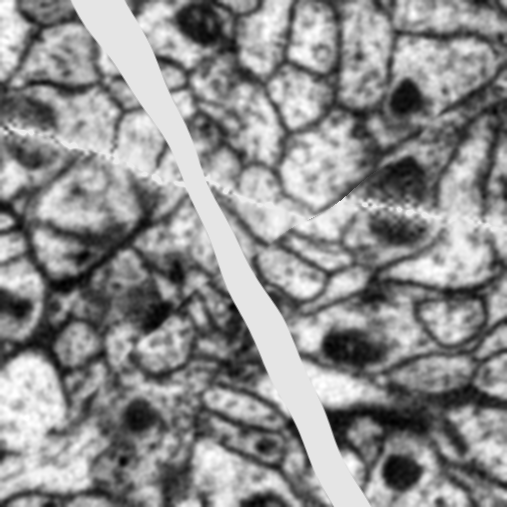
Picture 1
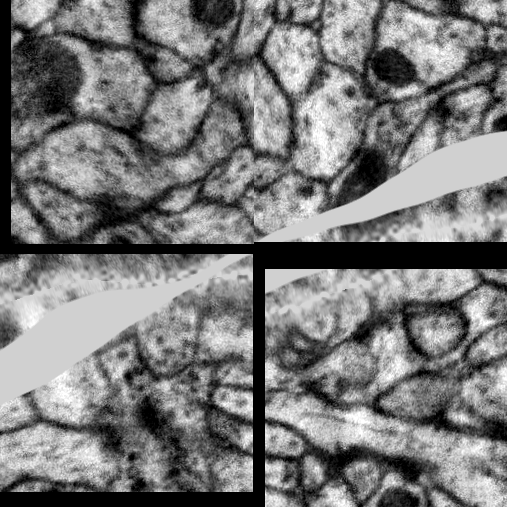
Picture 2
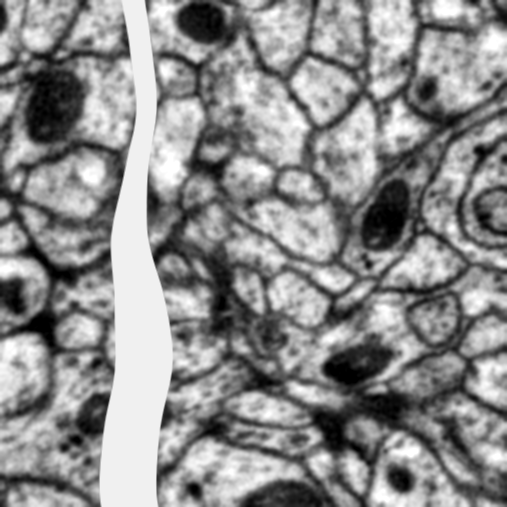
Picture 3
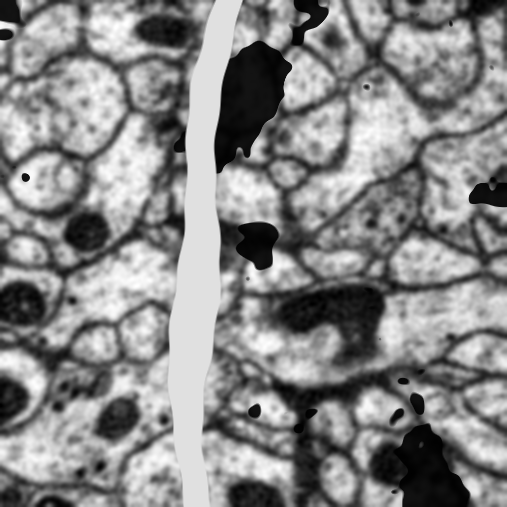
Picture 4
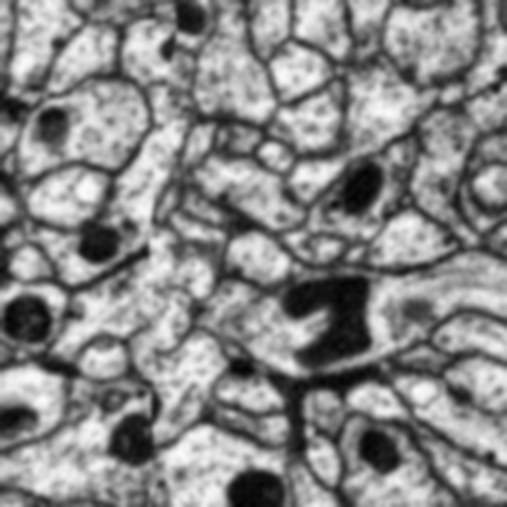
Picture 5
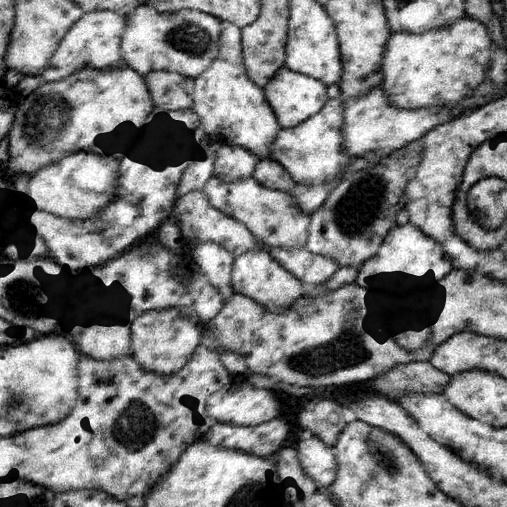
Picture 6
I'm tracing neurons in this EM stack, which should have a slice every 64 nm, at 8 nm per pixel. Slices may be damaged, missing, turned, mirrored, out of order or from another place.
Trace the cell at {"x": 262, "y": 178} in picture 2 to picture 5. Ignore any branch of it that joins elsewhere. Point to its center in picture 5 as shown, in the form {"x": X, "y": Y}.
{"x": 280, "y": 158}

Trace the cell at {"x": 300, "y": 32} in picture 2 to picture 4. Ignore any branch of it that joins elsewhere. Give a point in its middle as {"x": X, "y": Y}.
{"x": 302, "y": 79}

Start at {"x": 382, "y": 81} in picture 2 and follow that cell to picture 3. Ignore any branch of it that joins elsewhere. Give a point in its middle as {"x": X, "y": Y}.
{"x": 455, "y": 73}

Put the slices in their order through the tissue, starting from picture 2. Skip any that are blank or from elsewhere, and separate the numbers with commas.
2, 1, 3, 6, 5, 4

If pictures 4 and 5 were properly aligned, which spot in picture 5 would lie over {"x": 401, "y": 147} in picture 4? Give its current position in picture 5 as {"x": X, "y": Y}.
{"x": 391, "y": 123}

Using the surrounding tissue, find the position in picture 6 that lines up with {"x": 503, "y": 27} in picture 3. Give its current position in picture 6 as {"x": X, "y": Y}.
{"x": 479, "y": 30}

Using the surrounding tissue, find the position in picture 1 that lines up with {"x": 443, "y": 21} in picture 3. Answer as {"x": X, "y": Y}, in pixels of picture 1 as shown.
{"x": 412, "y": 25}

